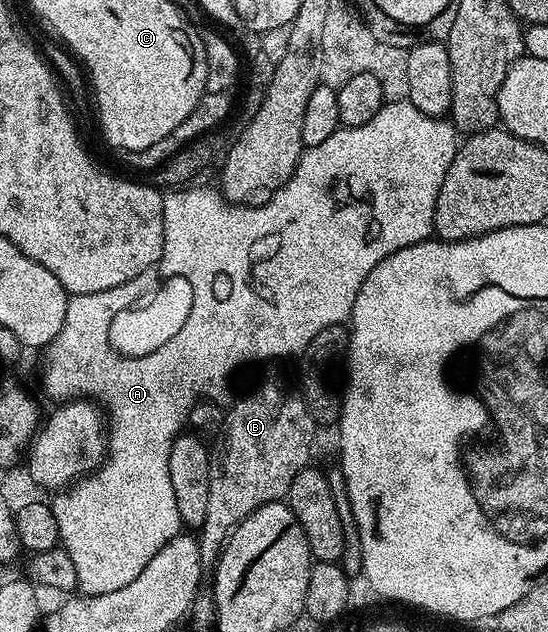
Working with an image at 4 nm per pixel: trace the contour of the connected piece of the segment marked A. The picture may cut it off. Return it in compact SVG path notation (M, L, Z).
M408 100L386 101L385 105L379 108L379 112L375 112L375 116L367 120L367 124L339 128L334 134L327 136L323 144L302 149L295 172L283 188L273 193L271 200L255 206L234 206L226 200L224 194L204 185L168 191L164 195L163 204L163 252L157 263L135 276L135 280L119 284L119 288L107 288L107 292L75 294L70 297L63 328L44 351L45 367L41 370L41 386L47 397L57 398L56 400L96 400L107 415L105 461L92 474L58 493L54 497L57 499L52 499L51 502L55 520L59 524L60 545L67 552L67 556L71 556L75 564L78 587L86 595L115 592L113 586L117 589L123 588L121 582L131 584L129 578L135 580L133 574L139 576L137 566L141 566L141 546L145 546L145 538L157 538L157 542L161 542L161 538L171 541L176 534L182 533L183 523L179 508L175 504L175 492L171 489L169 457L174 440L186 429L192 406L202 396L206 399L220 399L220 394L229 390L229 377L240 366L245 366L248 362L265 362L268 358L285 358L288 354L300 355L309 347L311 340L315 340L315 336L323 332L323 328L348 323L353 316L355 296L359 296L359 288L363 288L363 280L367 280L371 268L387 260L387 256L399 252L399 248L426 241L433 234L433 217L439 188L443 188L443 176L447 176L447 168L451 168L451 160L455 160L458 145L459 131L448 117L427 116L427 112L419 112L419 108L415 108L415 104Z

